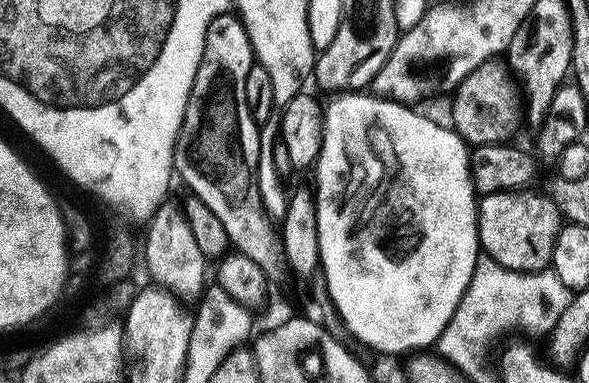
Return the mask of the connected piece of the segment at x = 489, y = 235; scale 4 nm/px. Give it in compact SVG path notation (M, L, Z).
M515 190L488 194L477 201L478 243L481 251L513 272L541 272L551 267L554 243L564 217L557 203L538 192Z

